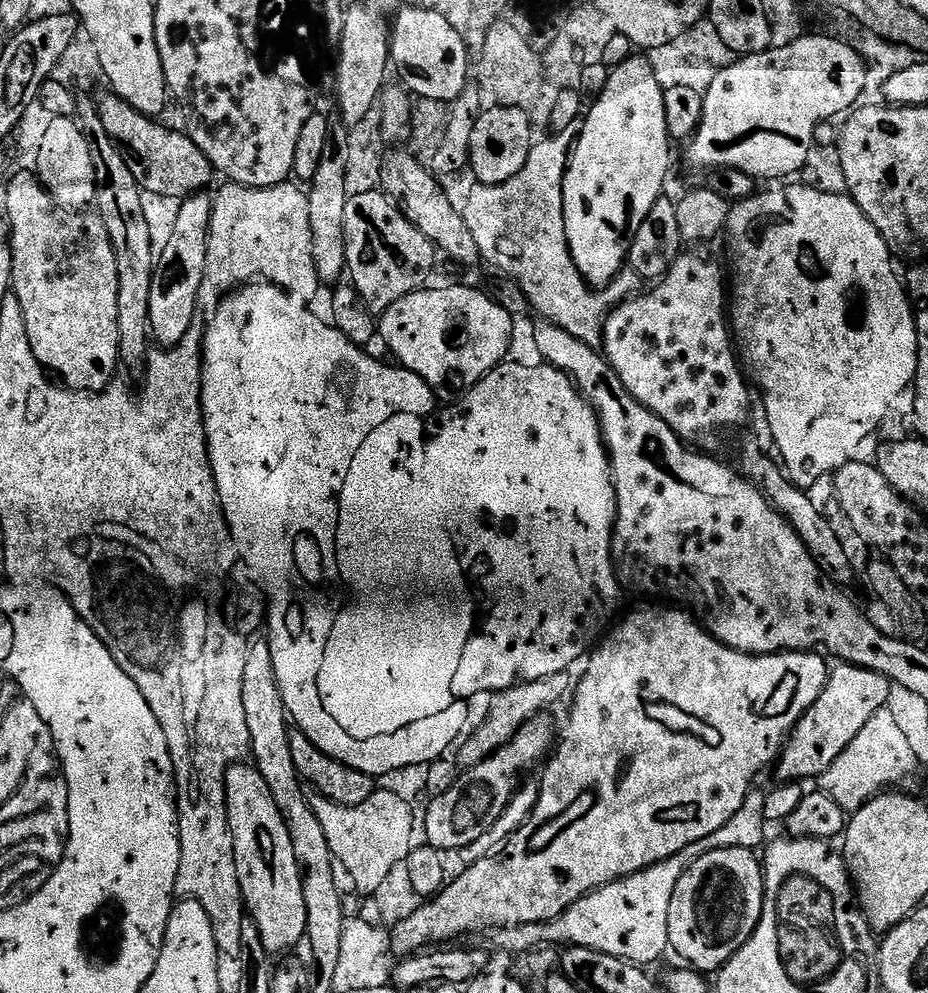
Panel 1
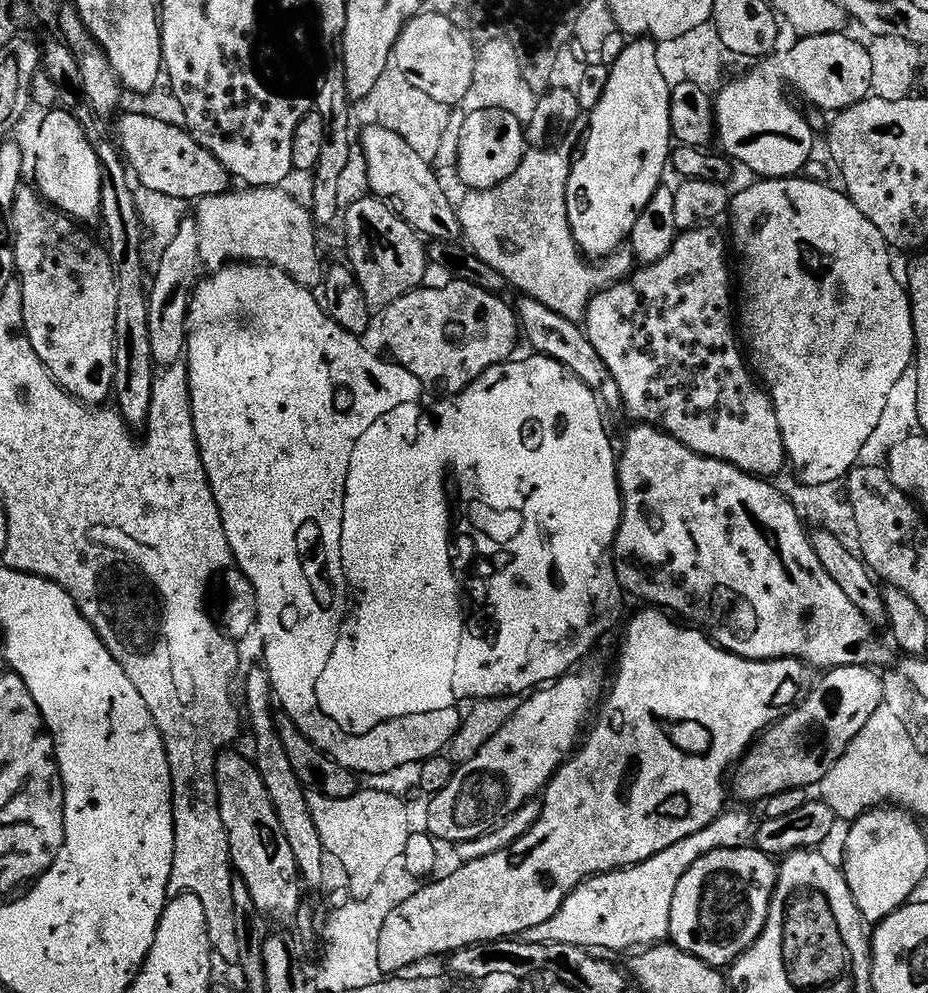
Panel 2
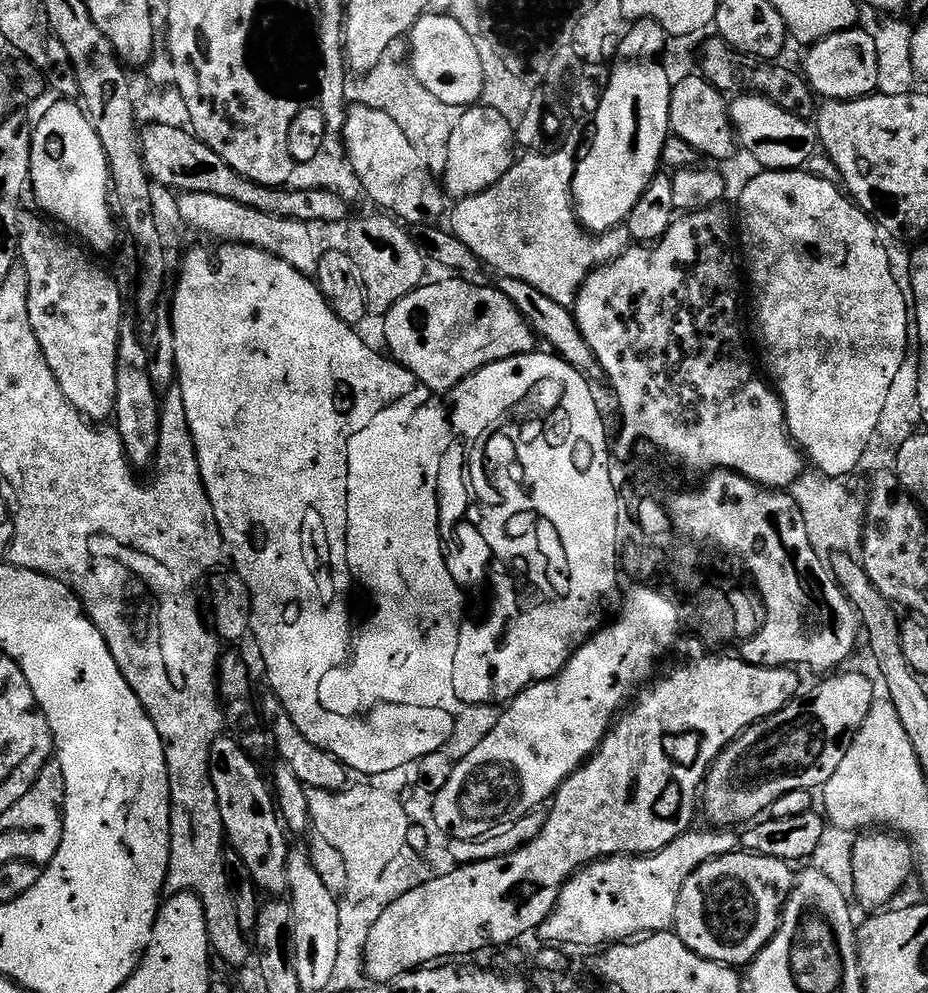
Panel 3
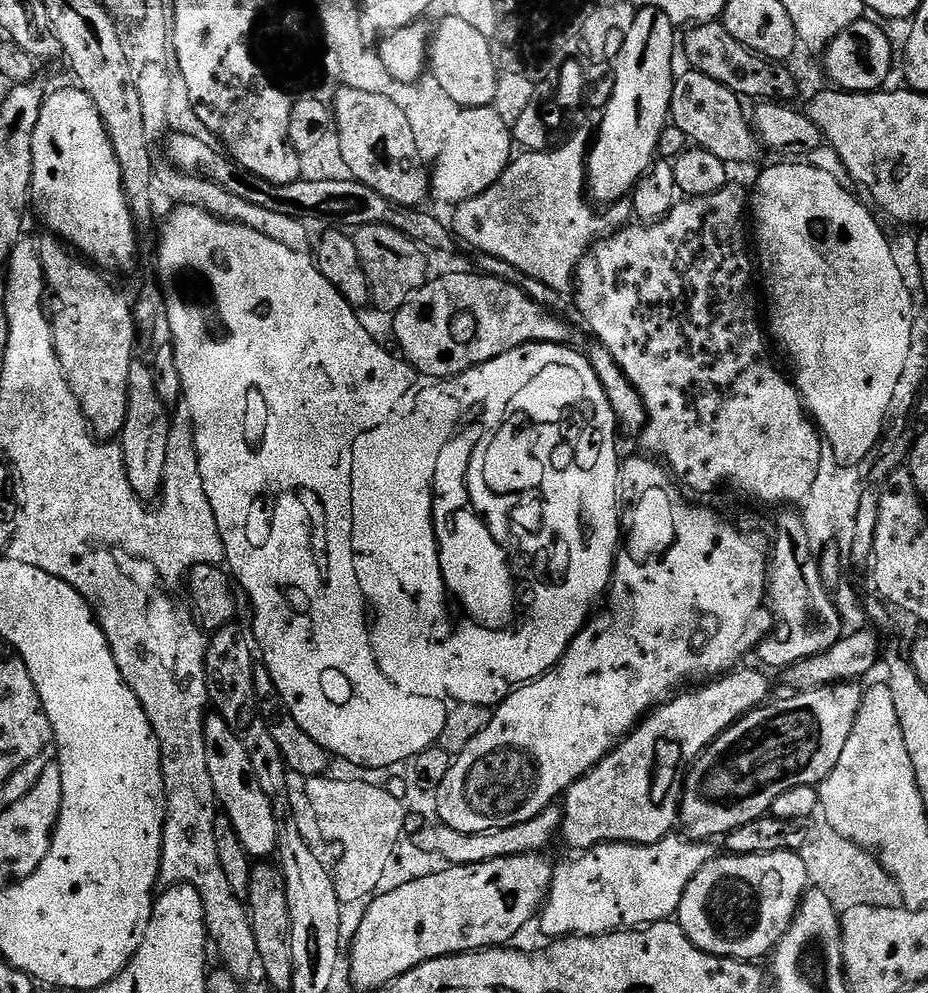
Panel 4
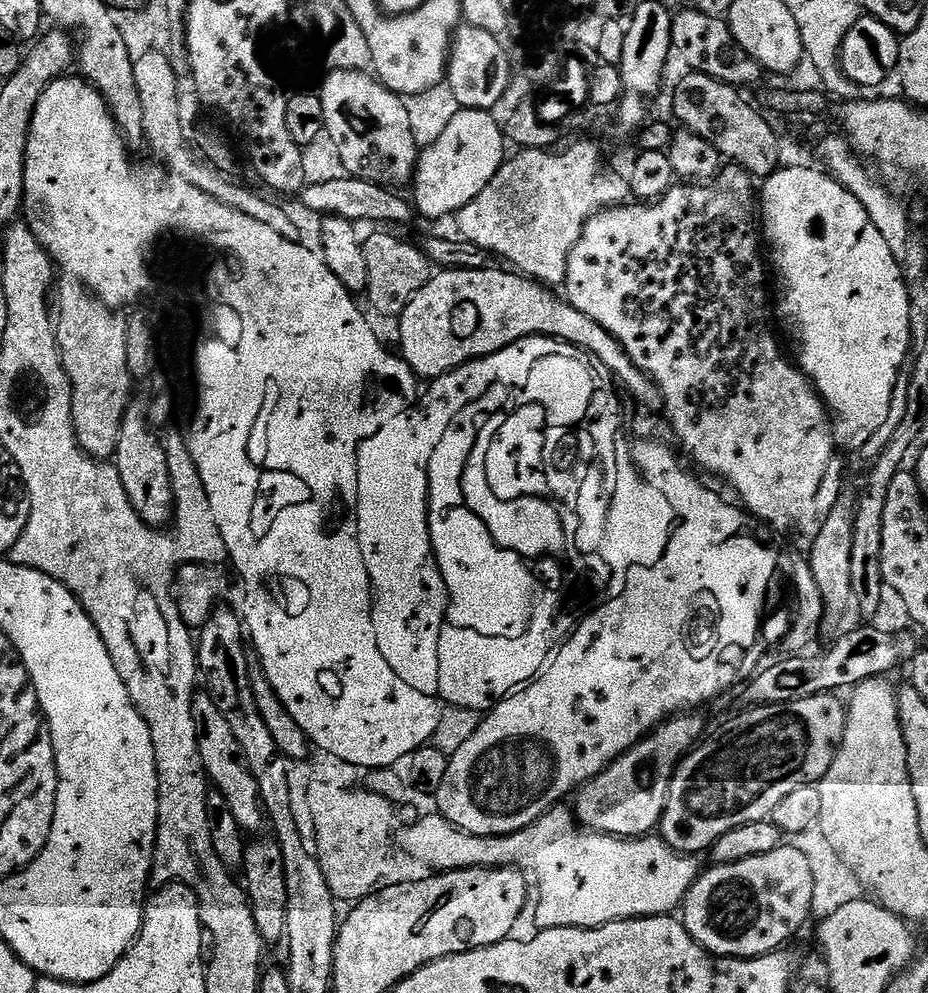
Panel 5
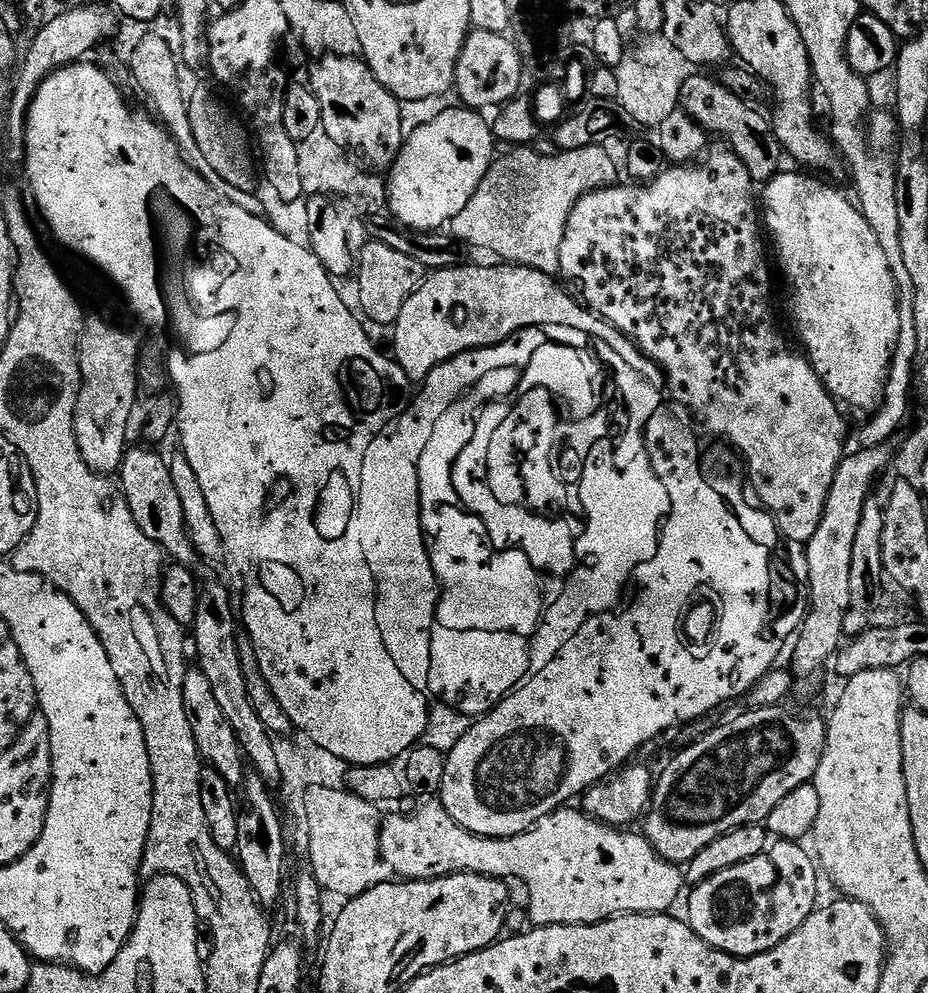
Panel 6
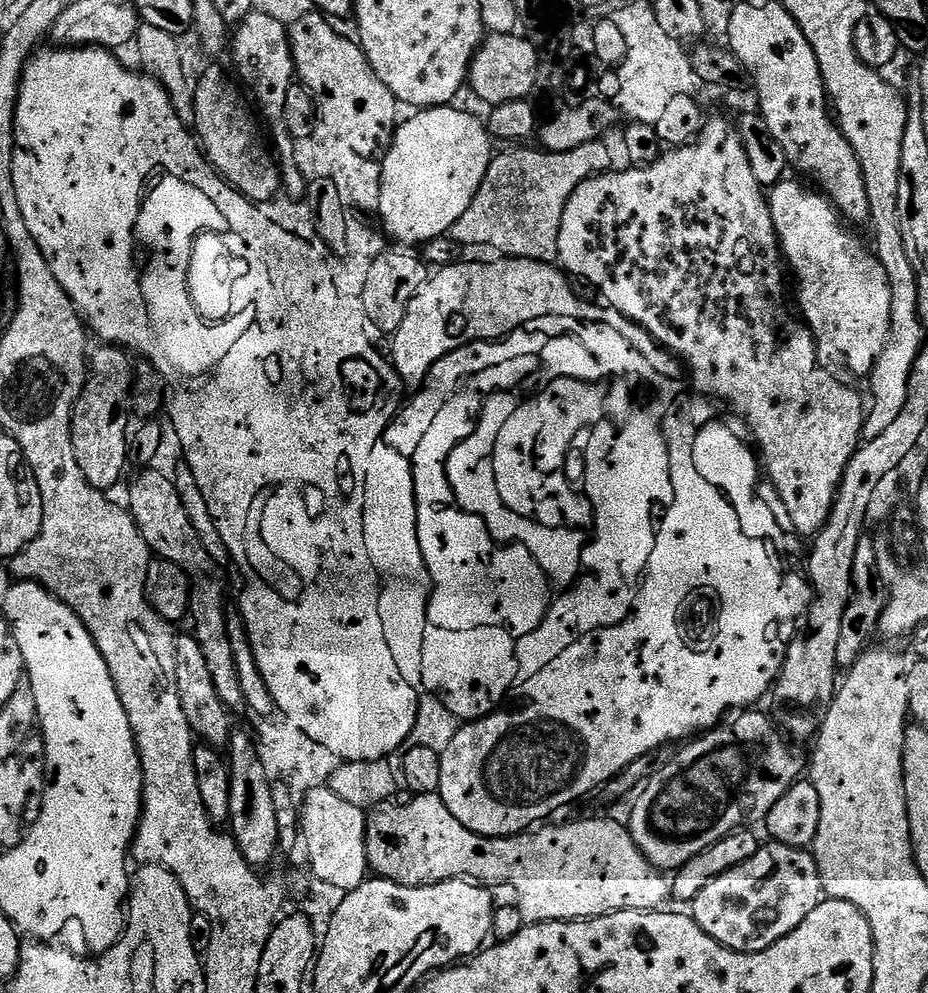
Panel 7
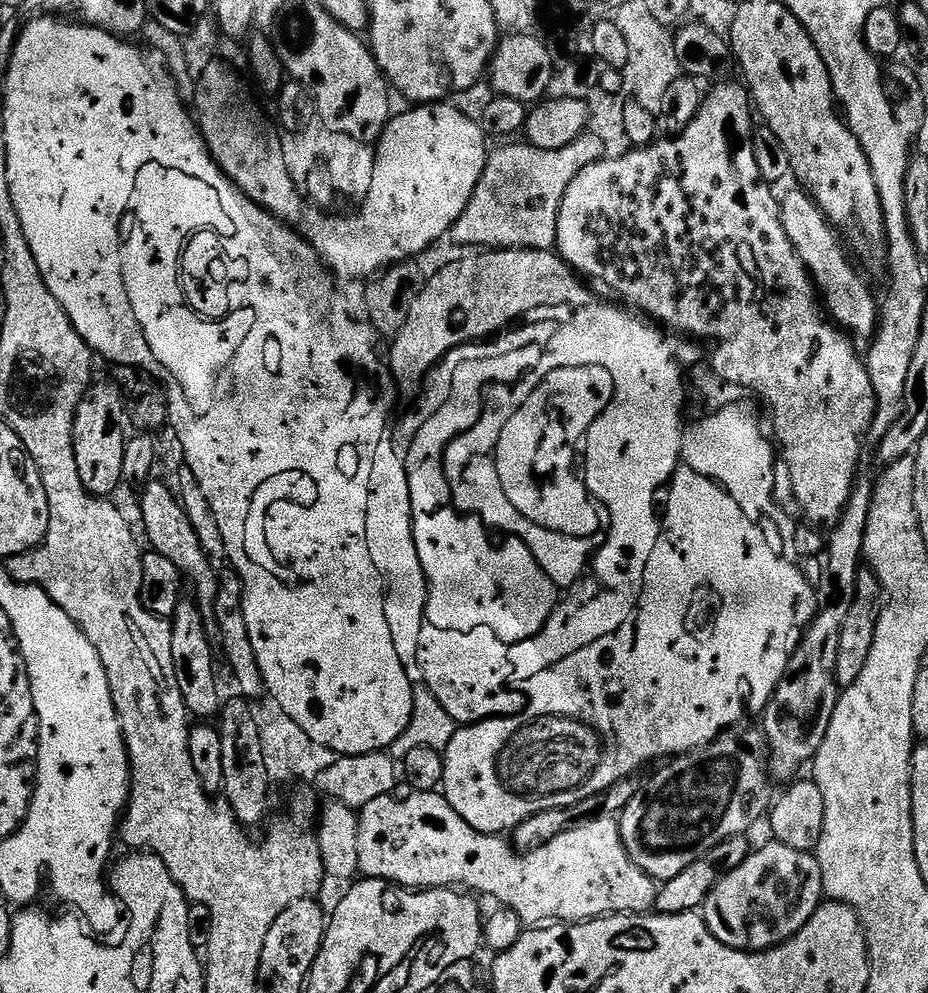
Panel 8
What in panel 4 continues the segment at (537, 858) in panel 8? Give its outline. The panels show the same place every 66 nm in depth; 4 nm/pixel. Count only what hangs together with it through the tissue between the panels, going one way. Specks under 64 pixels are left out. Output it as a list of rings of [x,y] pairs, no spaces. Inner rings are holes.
[[[553,806],[547,808],[544,812],[540,812],[534,818],[530,818],[530,822],[522,822],[521,824],[515,824],[509,828],[502,828],[494,832],[466,834],[453,828],[443,826],[435,826],[436,828],[432,828],[432,826],[428,826],[419,834],[418,840],[425,844],[423,847],[427,849],[427,851],[437,852],[446,858],[446,862],[451,866],[458,864],[477,864],[478,862],[486,862],[494,858],[539,853],[551,842],[552,835],[554,835],[555,832],[557,835],[561,824],[561,809]],[[673,834],[659,840],[657,844],[597,844],[579,853],[577,860],[557,863],[552,873],[552,886],[548,890],[546,903],[538,916],[541,933],[548,938],[565,936],[604,936],[607,932],[635,930],[660,920],[672,920],[680,911],[682,894],[686,886],[706,866],[716,859],[718,849],[712,842],[693,842]]]

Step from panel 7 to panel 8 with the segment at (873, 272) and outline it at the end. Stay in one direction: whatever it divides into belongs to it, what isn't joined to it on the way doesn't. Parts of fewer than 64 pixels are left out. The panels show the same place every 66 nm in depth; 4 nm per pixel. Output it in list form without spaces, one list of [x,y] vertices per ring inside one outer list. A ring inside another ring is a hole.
[[[803,190],[795,191],[780,204],[780,221],[790,242],[795,246],[801,262],[808,267],[808,275],[822,297],[827,315],[857,341],[871,341],[878,327],[878,296],[876,300],[871,286],[859,276],[861,273],[857,265],[850,259],[840,237],[824,219],[812,197]]]

